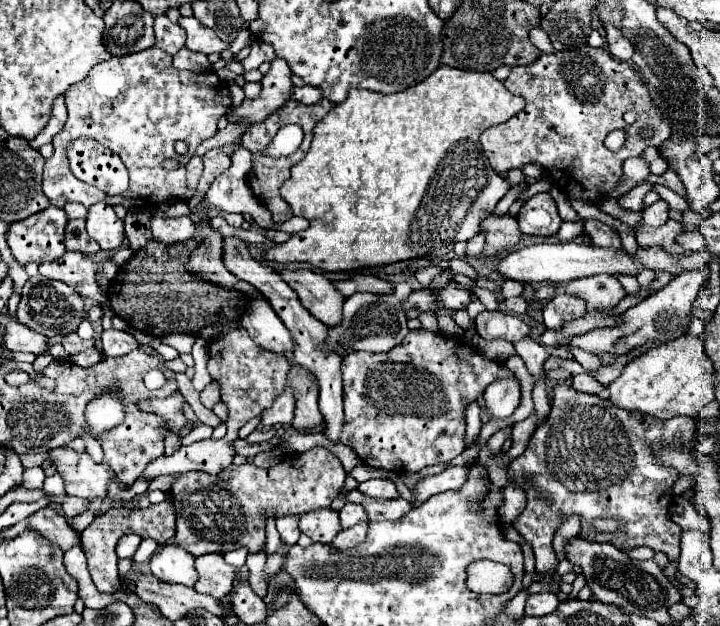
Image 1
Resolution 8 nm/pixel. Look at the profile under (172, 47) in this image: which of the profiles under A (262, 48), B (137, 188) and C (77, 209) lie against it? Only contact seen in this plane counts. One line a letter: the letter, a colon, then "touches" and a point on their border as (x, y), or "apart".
A: apart
B: touches (163, 51)
C: apart

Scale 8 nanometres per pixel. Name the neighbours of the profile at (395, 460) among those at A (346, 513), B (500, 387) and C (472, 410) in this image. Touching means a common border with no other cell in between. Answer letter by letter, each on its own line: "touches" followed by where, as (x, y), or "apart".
A: apart
B: touches (495, 380)
C: touches (465, 422)

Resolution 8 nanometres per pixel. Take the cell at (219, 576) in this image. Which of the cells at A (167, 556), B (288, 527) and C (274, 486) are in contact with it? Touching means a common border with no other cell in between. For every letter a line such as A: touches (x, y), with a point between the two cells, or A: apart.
A: touches (197, 572)
B: apart
C: touches (209, 553)

